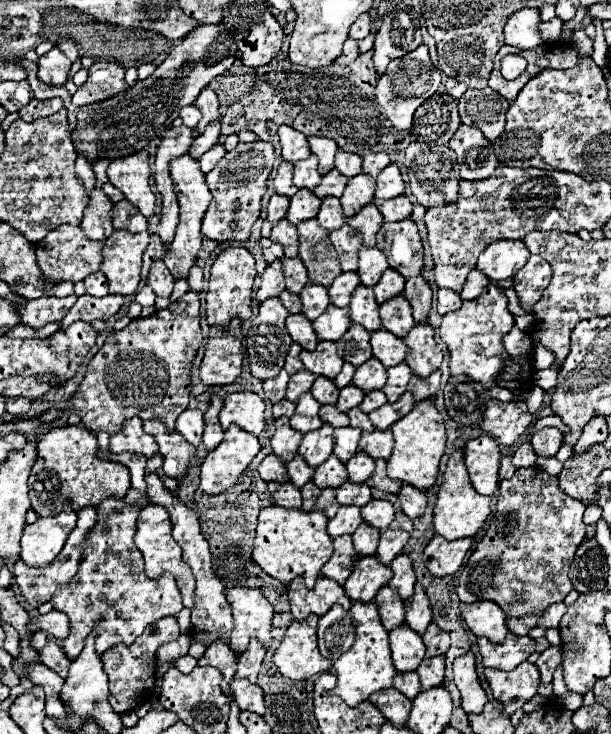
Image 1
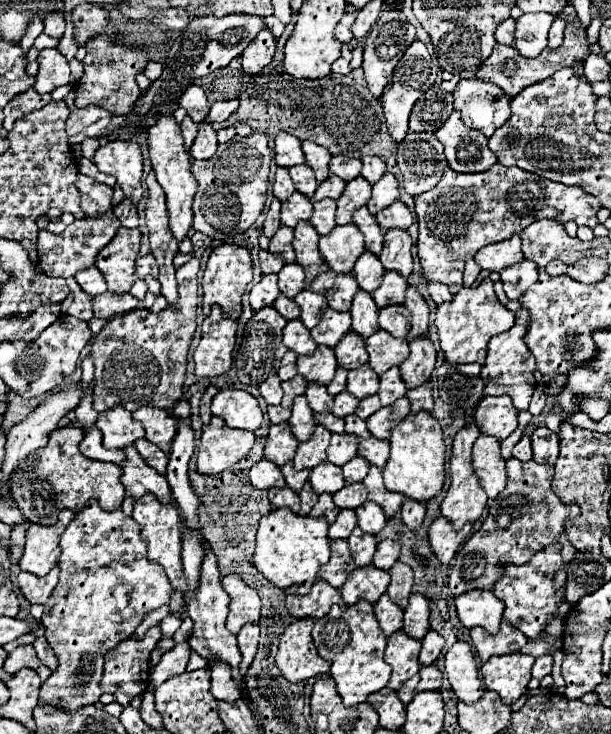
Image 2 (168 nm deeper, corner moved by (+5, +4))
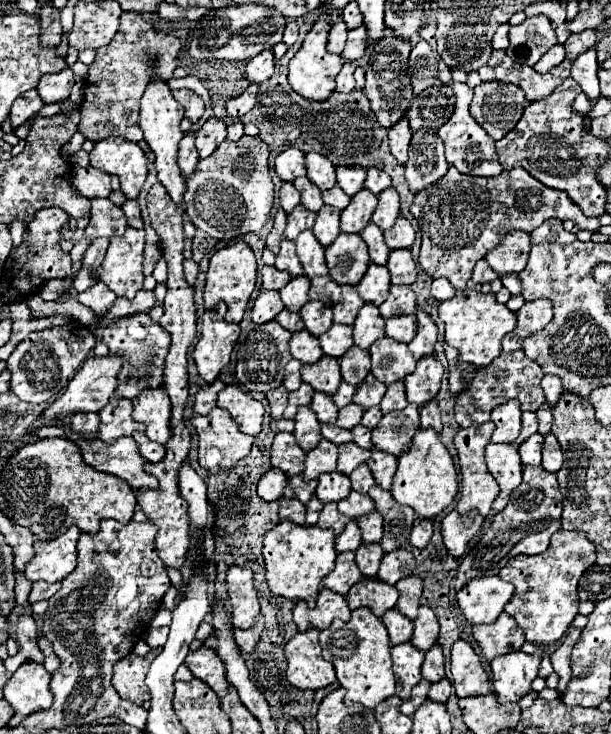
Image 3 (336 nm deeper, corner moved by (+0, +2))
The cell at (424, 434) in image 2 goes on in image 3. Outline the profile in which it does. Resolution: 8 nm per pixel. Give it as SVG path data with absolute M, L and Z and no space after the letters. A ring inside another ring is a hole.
M419 430L413 438L413 446L407 454L399 458L399 468L393 478L391 494L399 504L407 504L415 510L419 518L435 518L441 514L457 496L457 470L453 466L453 458L449 450L439 440L435 430Z

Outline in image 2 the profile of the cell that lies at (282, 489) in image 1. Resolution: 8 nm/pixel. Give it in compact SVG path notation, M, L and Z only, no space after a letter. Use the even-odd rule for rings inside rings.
M284 486L284 488L270 488L268 490L268 498L270 498L270 502L272 502L274 508L286 506L292 512L300 510L300 498L298 498L298 494L292 492L288 486Z

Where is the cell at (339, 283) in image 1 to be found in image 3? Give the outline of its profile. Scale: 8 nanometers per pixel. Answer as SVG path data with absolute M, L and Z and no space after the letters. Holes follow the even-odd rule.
M343 286L341 300L337 302L337 306L333 306L333 314L335 314L333 322L353 324L361 306L363 306L363 302L361 302L361 296L357 294L357 286Z

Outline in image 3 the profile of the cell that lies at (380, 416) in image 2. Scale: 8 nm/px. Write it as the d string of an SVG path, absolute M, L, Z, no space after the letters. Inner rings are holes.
M409 404L403 410L391 412L381 418L379 426L373 430L373 448L401 456L411 448L413 436L419 430L419 408Z

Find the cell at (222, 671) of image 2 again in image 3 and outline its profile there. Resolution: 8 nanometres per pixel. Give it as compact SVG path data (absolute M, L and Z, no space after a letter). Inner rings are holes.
M203 646L195 652L189 652L185 658L185 666L189 666L189 670L195 678L201 678L205 684L209 684L209 688L219 698L223 698L227 694L229 682L225 678L225 666L213 648Z

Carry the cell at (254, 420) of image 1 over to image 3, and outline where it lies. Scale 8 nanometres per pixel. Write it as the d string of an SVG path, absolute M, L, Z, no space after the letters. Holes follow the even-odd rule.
M233 384L233 386L227 386L225 390L221 390L217 406L231 414L231 418L239 424L241 432L251 434L251 436L257 436L261 432L265 408L259 400L251 398L239 386Z

